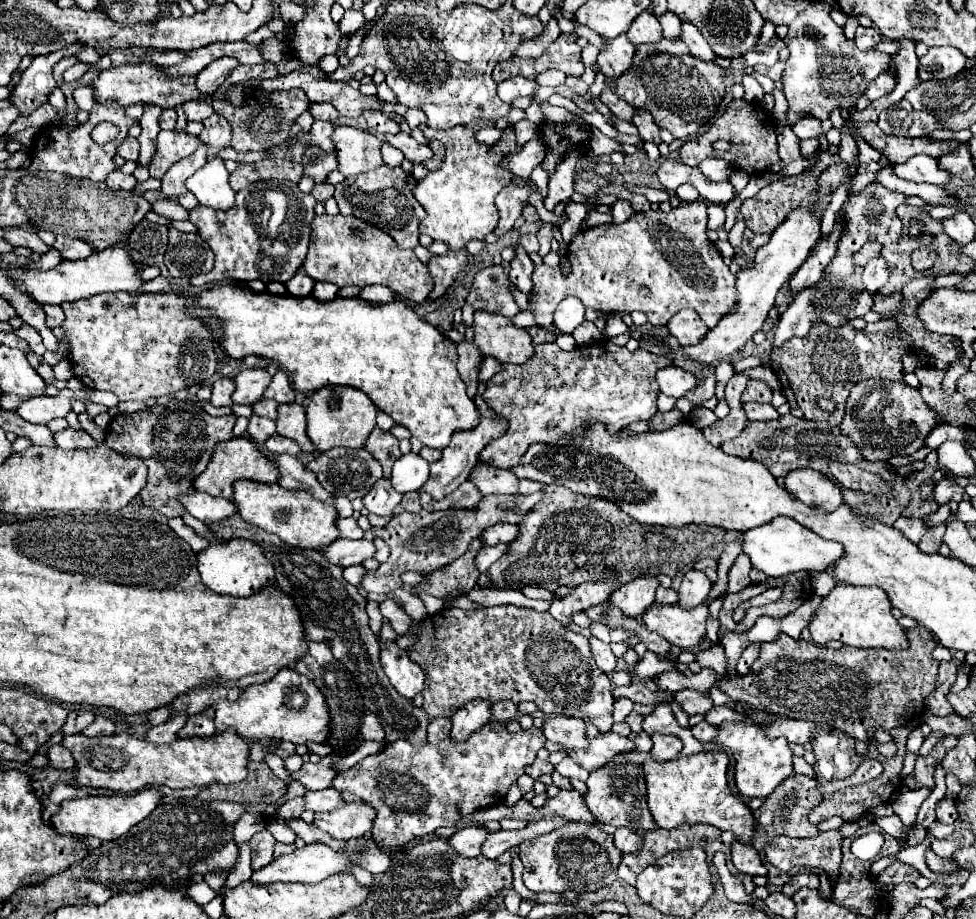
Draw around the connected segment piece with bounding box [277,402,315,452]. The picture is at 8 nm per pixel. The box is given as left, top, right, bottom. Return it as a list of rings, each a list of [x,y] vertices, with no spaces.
[[[297,402],[291,404],[279,404],[279,420],[277,420],[277,432],[281,436],[287,436],[295,440],[305,452],[315,452],[313,442],[309,440],[305,432],[305,408]]]

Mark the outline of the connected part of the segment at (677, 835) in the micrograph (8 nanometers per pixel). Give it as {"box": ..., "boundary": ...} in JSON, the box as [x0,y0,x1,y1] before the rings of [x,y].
{"box":[645,824,731,856],"boundary":[[[681,824],[673,830],[653,830],[645,836],[655,836],[655,850],[681,850],[681,848],[693,848],[699,846],[707,852],[707,856],[713,856],[715,852],[724,852],[731,856],[731,849],[721,842],[721,830],[713,828],[709,824]]]}

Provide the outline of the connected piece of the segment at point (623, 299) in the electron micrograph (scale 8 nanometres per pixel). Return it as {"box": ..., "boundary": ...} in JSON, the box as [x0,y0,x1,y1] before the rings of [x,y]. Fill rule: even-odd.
{"box":[527,200,737,328],"boundary":[[[695,200],[681,202],[671,212],[637,212],[623,224],[591,226],[569,244],[571,272],[567,276],[563,276],[561,266],[535,266],[527,310],[535,314],[537,326],[547,328],[553,324],[555,306],[563,298],[575,296],[585,308],[601,314],[639,310],[653,326],[665,326],[673,314],[691,308],[707,328],[713,328],[735,306],[737,290],[735,276],[705,234],[705,224],[707,206]],[[639,286],[647,286],[651,296],[639,296]]]}

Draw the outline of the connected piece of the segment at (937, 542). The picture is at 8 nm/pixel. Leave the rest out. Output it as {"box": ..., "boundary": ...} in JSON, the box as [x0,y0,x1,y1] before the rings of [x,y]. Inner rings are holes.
{"box":[917,522,945,554],"boundary":[[[943,522],[937,524],[937,526],[933,526],[933,528],[929,528],[929,530],[925,532],[925,536],[921,538],[921,542],[917,544],[919,550],[921,550],[921,552],[927,552],[927,554],[939,552],[939,546],[941,546],[941,542],[943,542],[943,534],[945,534],[945,524],[943,524]]]}

